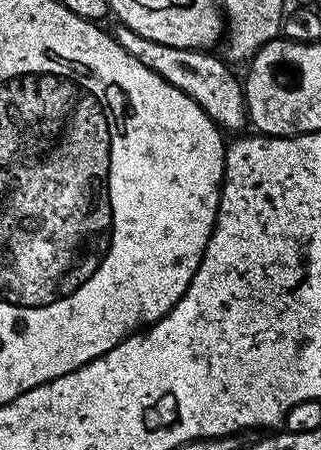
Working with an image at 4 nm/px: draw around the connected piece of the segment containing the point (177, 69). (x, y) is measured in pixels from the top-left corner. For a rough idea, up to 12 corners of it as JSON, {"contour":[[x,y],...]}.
{"contour":[[124,26],[127,54],[187,94],[218,128],[246,127],[245,90],[224,59]]}

